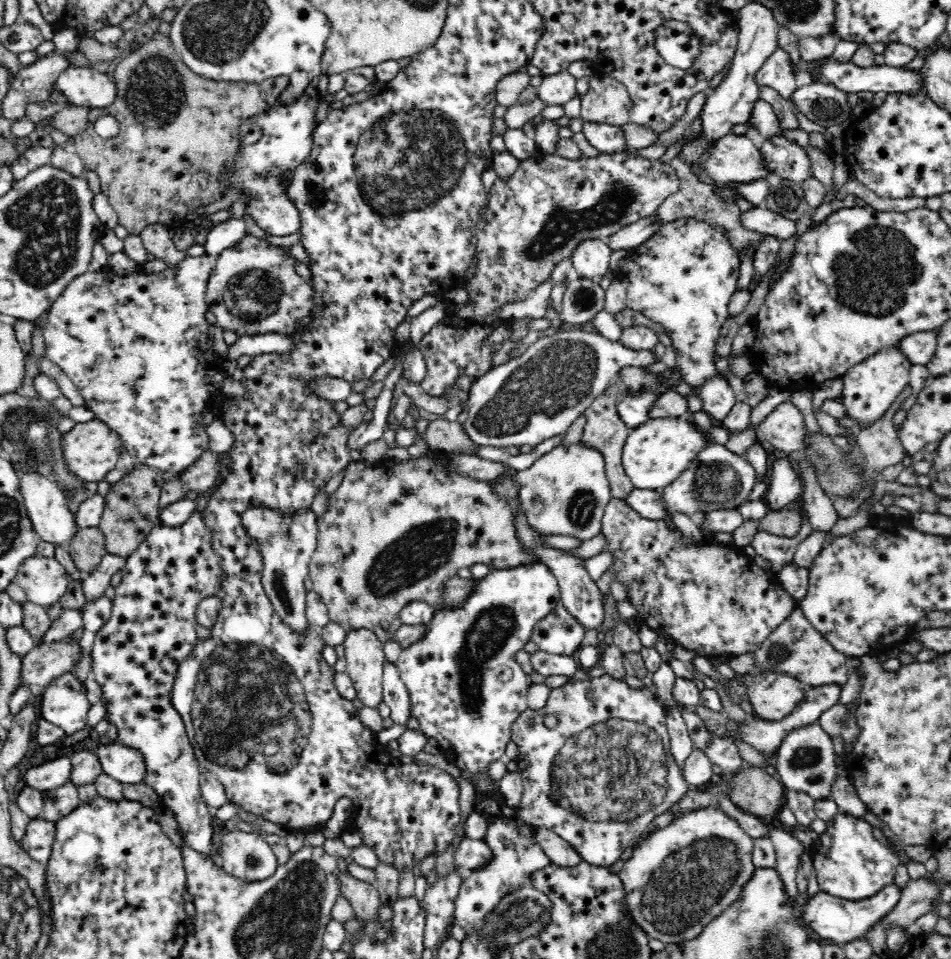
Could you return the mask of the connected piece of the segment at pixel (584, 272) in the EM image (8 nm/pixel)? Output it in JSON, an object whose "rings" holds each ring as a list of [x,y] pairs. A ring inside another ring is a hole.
{"rings":[[[584,240],[572,252],[574,269],[583,280],[598,280],[609,268],[612,249],[605,240]]]}

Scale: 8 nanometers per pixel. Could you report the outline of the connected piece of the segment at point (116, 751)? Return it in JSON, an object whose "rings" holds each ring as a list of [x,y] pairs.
{"rings":[[[115,742],[96,750],[103,772],[121,783],[142,783],[147,773],[144,757],[134,747]]]}

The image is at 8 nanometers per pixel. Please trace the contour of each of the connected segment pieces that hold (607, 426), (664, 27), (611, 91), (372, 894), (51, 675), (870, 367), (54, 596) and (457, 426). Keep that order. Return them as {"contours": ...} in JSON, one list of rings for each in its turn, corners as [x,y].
{"contours":[[[[618,381],[608,387],[599,397],[596,397],[596,400],[585,410],[586,422],[580,442],[588,448],[596,449],[604,457],[604,470],[610,484],[612,499],[626,500],[628,495],[635,489],[635,486],[626,476],[621,461],[622,448],[624,448],[629,430],[622,423],[622,419],[620,419],[620,416],[617,415],[618,411],[616,411],[616,398],[625,390],[620,388]]],[[[668,18],[654,30],[654,47],[666,63],[686,70],[690,68],[701,53],[699,36],[683,20]]],[[[593,74],[587,92],[580,98],[579,118],[620,127],[631,122],[631,106],[627,88],[619,80],[610,75]]],[[[344,865],[338,874],[339,896],[344,897],[362,920],[378,922],[378,908],[383,902],[378,895],[375,884],[370,885],[350,875]]],[[[70,636],[49,645],[44,643],[37,644],[28,654],[23,656],[22,683],[30,686],[48,687],[66,673],[72,673],[74,675],[77,664],[84,655],[88,655],[90,658],[89,665],[91,670],[91,660],[93,659],[91,658],[91,652],[86,652],[79,645],[78,641],[75,641]]],[[[896,347],[888,348],[869,356],[864,362],[855,364],[841,380],[843,388],[839,400],[844,406],[844,417],[849,418],[859,428],[869,427],[880,420],[890,408],[894,399],[908,386],[910,361]]],[[[42,556],[24,560],[13,580],[24,589],[28,601],[45,607],[56,605],[67,591],[70,581],[66,569],[55,557]]],[[[447,419],[429,422],[424,438],[431,450],[440,450],[446,454],[460,453],[477,455],[479,445],[468,437],[462,424]]]]}

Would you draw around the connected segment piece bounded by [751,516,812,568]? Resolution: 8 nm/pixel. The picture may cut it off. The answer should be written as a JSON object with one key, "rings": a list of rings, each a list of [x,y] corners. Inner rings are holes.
{"rings":[[[804,516],[802,528],[796,533],[795,537],[779,537],[758,529],[751,540],[751,546],[755,549],[756,554],[766,558],[775,568],[778,568],[786,562],[793,562],[792,558],[794,558],[796,546],[810,533],[812,533],[811,526]]]}

